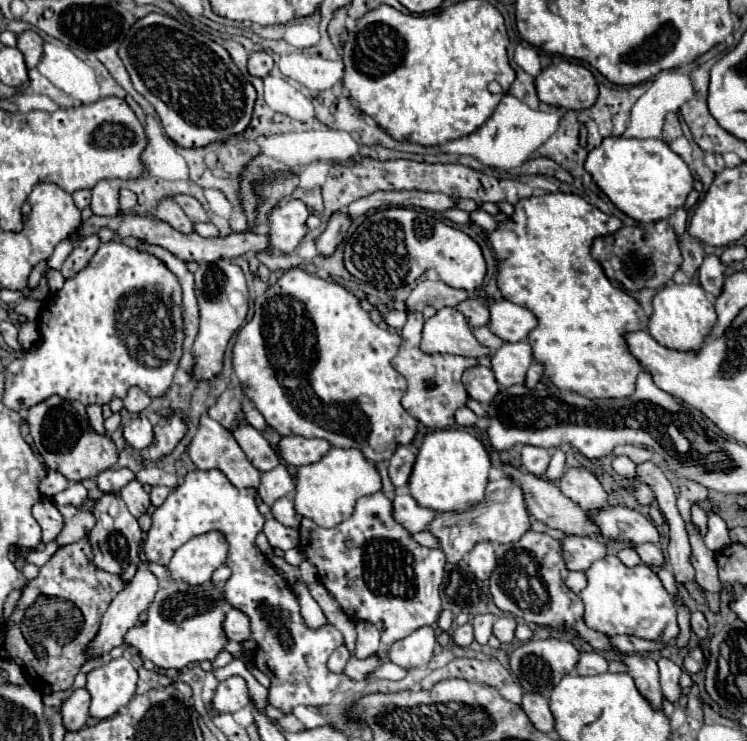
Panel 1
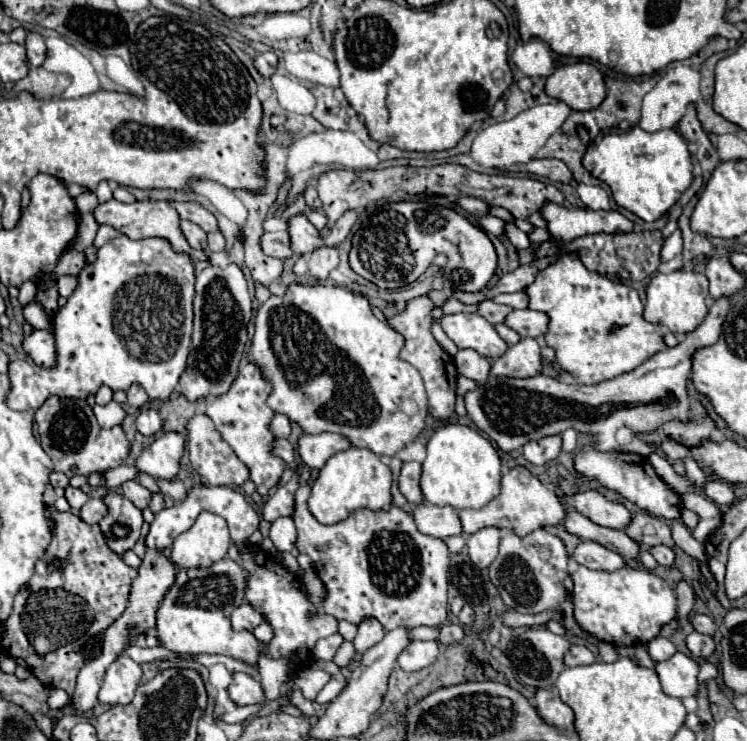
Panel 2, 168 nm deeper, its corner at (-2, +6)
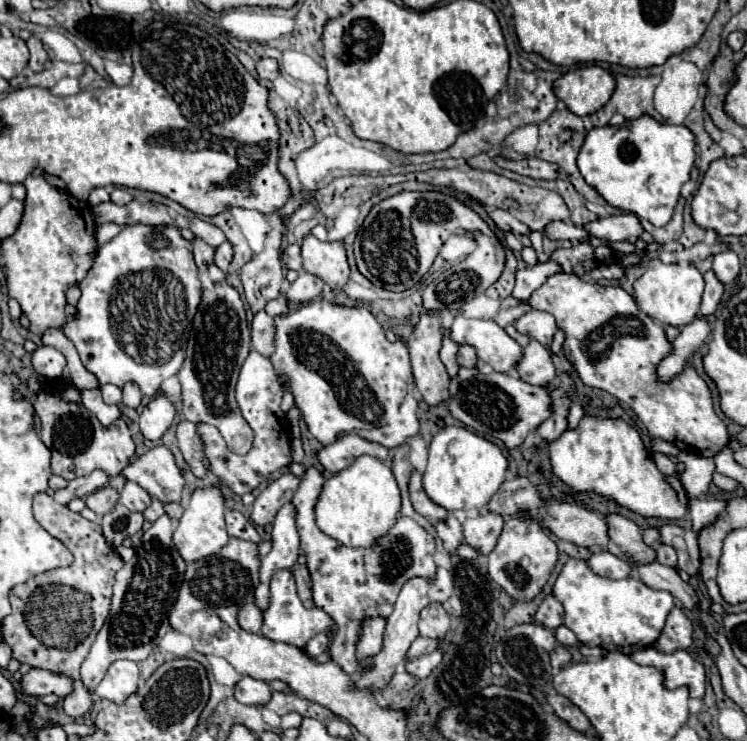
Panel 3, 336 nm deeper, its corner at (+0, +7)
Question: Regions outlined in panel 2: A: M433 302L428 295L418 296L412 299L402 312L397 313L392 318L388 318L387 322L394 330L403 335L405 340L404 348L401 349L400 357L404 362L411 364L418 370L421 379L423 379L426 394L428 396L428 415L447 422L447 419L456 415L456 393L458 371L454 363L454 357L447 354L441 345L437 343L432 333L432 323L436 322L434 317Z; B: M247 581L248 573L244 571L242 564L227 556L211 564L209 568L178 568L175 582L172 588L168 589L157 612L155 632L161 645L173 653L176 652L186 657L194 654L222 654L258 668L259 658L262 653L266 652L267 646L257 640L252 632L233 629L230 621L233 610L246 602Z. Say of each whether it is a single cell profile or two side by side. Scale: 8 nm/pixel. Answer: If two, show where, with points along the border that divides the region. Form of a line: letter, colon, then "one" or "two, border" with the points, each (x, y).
A: one
B: one

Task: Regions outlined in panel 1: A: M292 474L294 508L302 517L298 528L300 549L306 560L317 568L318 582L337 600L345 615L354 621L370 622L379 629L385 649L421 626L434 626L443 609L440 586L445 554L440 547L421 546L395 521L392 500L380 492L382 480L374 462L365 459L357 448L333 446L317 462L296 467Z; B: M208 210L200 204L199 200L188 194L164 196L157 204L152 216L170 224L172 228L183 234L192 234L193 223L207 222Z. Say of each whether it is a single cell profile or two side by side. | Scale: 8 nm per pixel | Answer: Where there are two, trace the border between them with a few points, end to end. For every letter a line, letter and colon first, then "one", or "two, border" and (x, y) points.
A: two, border (379, 491), (362, 496), (352, 512), (332, 527), (323, 527), (308, 517), (302, 517)
B: two, border (172, 197), (182, 210), (192, 223)

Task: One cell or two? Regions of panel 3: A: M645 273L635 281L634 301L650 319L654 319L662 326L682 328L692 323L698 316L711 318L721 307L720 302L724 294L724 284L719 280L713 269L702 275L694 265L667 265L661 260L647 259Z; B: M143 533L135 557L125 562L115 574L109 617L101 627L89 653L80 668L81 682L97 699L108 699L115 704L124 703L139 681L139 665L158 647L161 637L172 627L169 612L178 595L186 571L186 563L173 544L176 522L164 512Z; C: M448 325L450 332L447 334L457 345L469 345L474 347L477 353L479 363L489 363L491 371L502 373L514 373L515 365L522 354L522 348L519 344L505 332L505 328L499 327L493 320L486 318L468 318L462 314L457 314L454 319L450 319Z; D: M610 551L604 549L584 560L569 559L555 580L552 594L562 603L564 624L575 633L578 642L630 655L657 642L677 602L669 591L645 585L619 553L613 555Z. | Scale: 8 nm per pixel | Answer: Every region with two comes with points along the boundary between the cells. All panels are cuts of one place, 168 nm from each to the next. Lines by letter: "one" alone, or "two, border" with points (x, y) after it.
A: two, border (703, 275), (704, 288), (702, 290), (698, 315)
B: two, border (137, 663), (130, 659), (115, 660), (106, 669), (102, 679), (94, 688), (94, 694)
C: one
D: two, border (584, 559), (588, 568), (601, 576), (618, 579), (632, 575)

